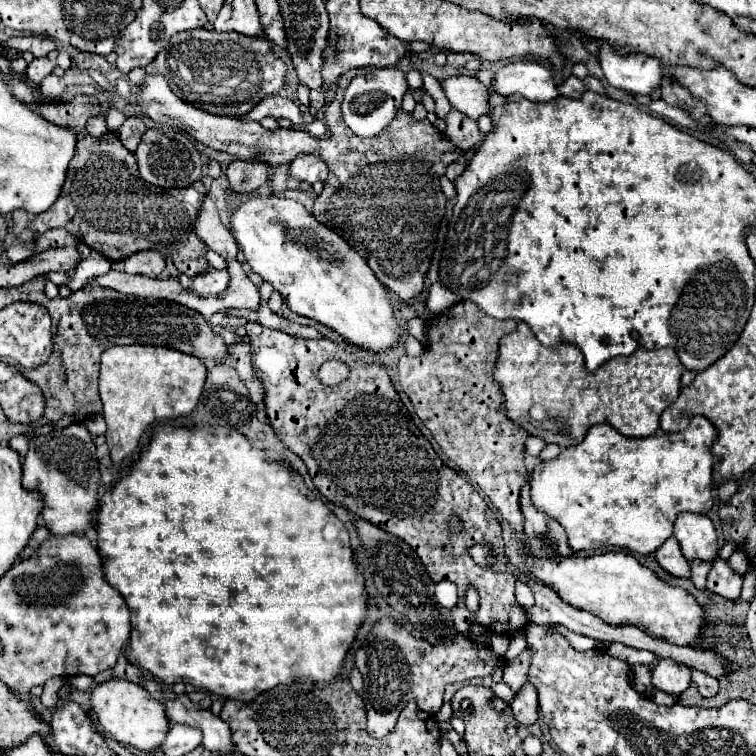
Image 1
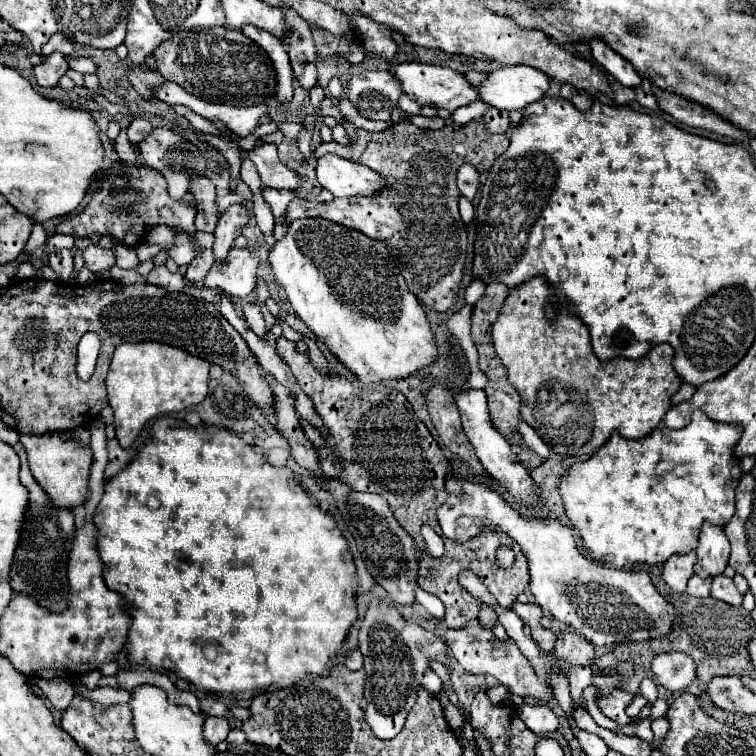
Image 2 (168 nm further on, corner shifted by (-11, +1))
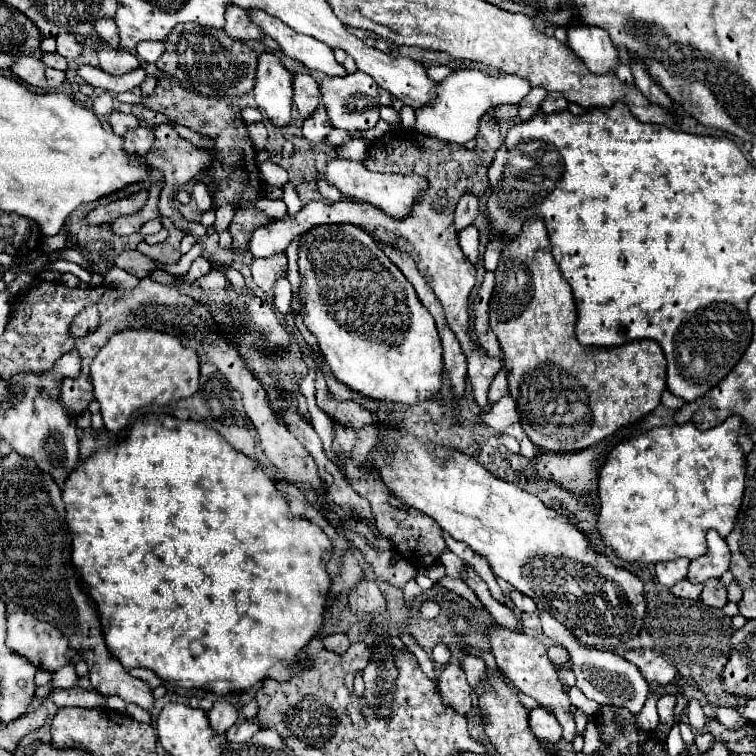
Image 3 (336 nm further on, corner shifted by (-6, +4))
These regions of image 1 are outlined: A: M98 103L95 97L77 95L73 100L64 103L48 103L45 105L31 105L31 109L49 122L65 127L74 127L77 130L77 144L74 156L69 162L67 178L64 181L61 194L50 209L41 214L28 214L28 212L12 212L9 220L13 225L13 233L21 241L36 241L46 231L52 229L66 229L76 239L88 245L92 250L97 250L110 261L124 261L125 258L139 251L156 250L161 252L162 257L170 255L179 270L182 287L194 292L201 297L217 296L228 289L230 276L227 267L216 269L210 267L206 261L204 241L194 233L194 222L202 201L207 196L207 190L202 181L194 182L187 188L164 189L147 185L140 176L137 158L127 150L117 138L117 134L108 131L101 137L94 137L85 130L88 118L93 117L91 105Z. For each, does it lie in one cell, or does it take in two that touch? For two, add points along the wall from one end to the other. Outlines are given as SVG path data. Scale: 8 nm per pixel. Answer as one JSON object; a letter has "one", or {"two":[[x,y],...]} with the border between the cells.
{"A":{"two":[[211,267],[194,275],[179,273]]}}

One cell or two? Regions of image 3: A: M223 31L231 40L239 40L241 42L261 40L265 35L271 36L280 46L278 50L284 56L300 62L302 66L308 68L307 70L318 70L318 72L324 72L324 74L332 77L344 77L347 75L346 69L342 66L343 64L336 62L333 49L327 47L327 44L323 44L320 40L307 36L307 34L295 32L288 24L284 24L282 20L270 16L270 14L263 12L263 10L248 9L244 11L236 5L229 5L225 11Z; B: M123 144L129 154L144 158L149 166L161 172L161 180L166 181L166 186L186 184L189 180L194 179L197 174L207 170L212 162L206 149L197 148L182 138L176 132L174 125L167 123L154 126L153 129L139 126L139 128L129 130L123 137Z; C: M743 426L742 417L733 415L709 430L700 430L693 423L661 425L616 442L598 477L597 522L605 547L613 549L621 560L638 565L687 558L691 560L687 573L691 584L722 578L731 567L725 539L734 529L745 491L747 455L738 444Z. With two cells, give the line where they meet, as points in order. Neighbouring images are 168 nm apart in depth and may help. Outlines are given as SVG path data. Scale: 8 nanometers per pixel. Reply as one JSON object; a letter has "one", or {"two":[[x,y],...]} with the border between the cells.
{"A":{"two":[[246,11],[247,16],[259,26],[264,35]]},"B":{"two":[[153,129],[154,141],[144,157]]},"C":{"two":[[724,539],[711,529],[706,534],[707,551],[691,560]]}}

